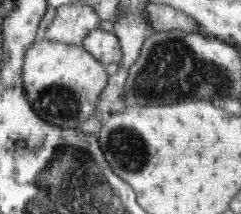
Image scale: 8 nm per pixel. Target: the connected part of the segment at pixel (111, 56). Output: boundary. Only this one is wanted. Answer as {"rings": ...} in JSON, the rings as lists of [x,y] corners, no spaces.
{"rings":[[[92,29],[83,40],[82,46],[102,65],[119,65],[123,54],[119,38],[113,31]]]}

